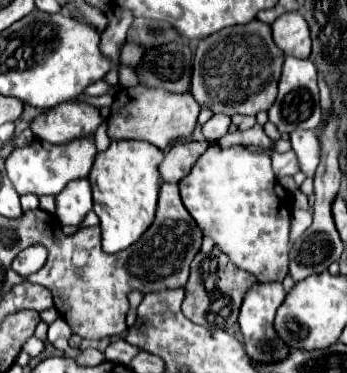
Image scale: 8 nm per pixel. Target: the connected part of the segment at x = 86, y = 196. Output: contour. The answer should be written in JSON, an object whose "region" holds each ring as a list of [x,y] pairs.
{"region":[[[87,178],[73,180],[57,196],[57,218],[61,224],[81,224],[85,214],[93,208],[91,182]]]}

